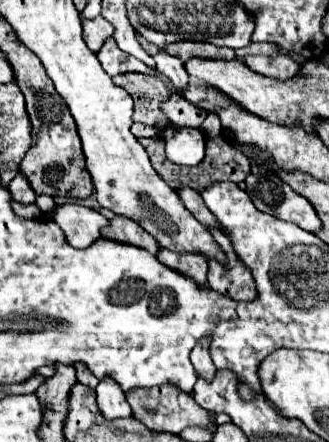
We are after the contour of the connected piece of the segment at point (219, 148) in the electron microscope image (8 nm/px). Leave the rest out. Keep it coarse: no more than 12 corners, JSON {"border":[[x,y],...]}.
{"border":[[221,135],[205,143],[197,167],[161,155],[151,165],[169,187],[201,193],[217,181],[241,183],[251,161]]}

